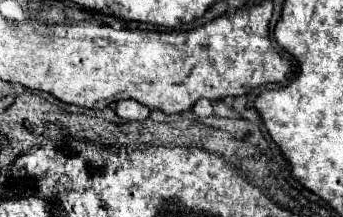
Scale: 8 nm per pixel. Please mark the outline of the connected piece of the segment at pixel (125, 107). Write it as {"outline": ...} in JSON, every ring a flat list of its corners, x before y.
{"outline":[[119,101,115,113,127,121,145,121,149,117,149,109,137,101]]}

